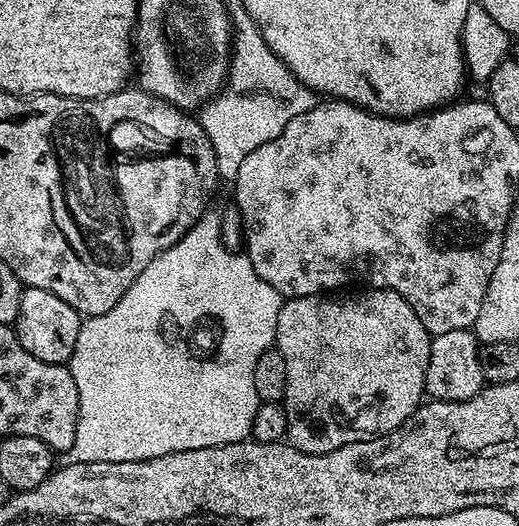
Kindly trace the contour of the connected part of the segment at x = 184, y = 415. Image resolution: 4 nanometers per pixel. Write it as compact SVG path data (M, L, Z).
M207 212L172 248L160 252L140 276L120 296L116 308L108 308L100 316L92 316L83 321L80 336L76 336L76 348L68 363L72 372L72 380L76 380L78 393L78 423L72 448L68 452L72 462L143 462L160 456L168 456L176 452L188 452L196 448L216 448L224 444L236 444L250 438L252 420L256 420L259 408L256 396L256 384L252 381L252 372L256 372L256 360L274 346L276 336L276 316L280 316L280 308L284 301L282 295L268 284L268 280L260 280L256 276L256 268L252 268L249 258L237 249L230 249L221 240L221 213Z

